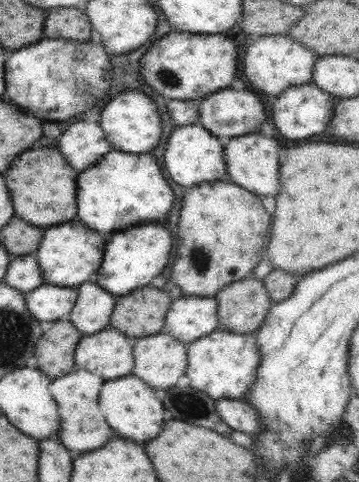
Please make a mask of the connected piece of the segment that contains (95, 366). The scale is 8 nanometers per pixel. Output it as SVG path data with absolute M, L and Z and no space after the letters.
M113 327L82 335L74 348L74 369L113 380L130 374L134 366L131 339Z

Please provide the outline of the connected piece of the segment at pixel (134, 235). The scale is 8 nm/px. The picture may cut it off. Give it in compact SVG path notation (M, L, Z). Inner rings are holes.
M141 224L121 232L113 232L103 245L103 258L94 282L113 297L124 296L135 288L149 286L151 279L161 274L171 252L171 234L157 224Z

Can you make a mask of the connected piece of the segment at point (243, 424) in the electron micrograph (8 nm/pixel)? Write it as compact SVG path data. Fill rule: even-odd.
M217 399L214 404L217 416L231 430L245 432L245 434L257 434L262 430L258 422L256 410L247 404L245 400Z

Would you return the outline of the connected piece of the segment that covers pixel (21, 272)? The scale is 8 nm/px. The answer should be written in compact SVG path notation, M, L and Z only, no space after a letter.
M31 254L11 259L2 282L21 294L31 292L37 288L38 284L43 284L35 256Z

